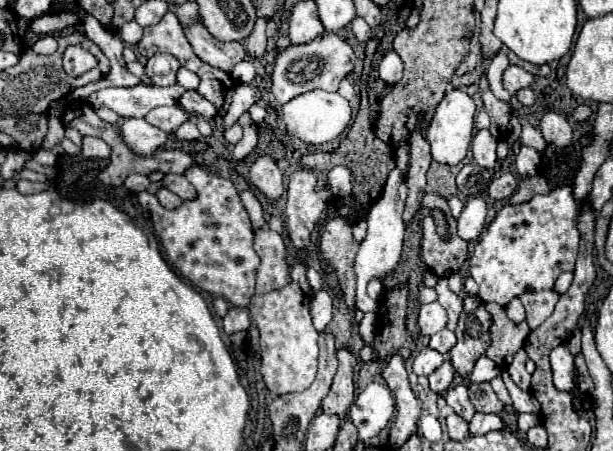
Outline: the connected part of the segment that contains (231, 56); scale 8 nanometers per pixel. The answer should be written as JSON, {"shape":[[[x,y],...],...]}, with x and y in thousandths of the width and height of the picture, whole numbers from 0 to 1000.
{"shape":[[[325,49],[302,58],[299,71],[302,71],[308,98],[315,102],[315,115],[331,137],[338,137],[341,146],[361,151],[364,160],[377,160],[380,146],[403,124],[400,106],[390,93],[374,93],[374,98],[357,93],[354,84],[341,80],[341,71]]]}

